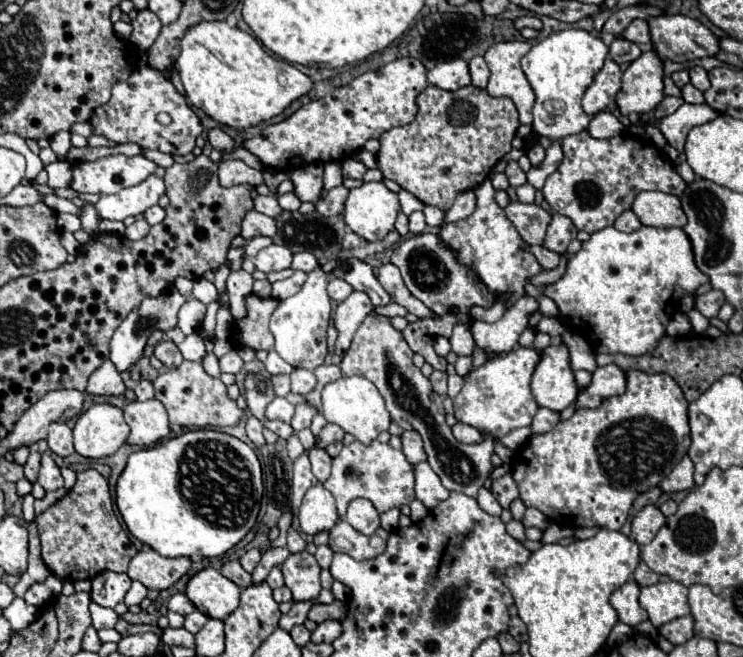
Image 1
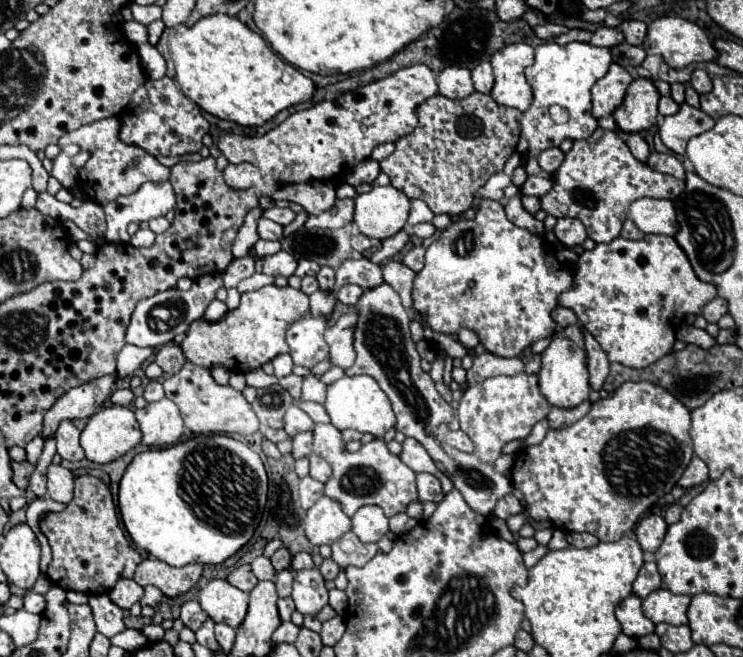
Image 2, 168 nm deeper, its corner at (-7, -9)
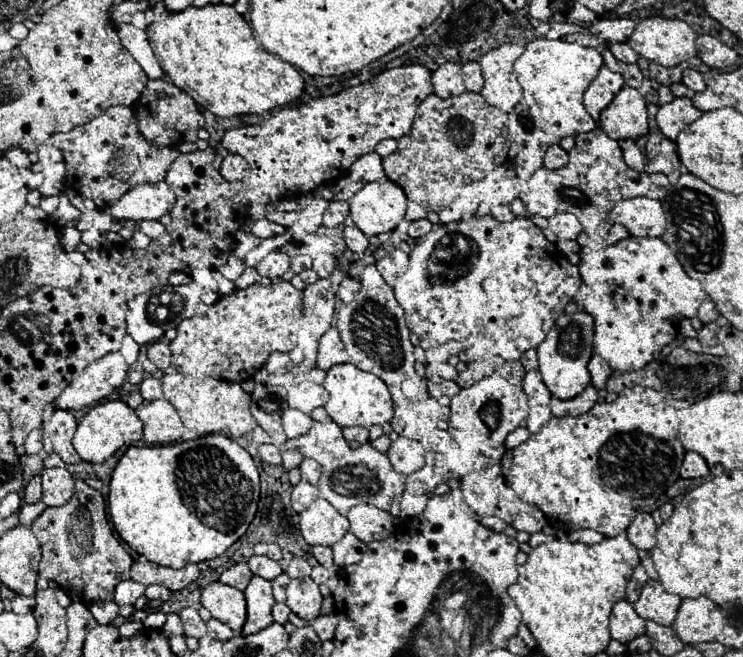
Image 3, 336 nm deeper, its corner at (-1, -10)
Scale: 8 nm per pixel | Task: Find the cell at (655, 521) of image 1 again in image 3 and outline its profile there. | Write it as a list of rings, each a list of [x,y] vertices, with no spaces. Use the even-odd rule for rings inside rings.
[[[639,512],[635,520],[631,520],[631,526],[627,530],[629,540],[639,548],[639,550],[653,550],[657,540],[657,524],[649,512]]]

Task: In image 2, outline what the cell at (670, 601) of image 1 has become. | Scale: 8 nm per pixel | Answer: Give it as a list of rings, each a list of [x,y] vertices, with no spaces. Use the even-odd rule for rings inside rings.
[[[657,589],[647,599],[643,599],[643,613],[657,625],[687,625],[687,607],[691,597],[675,595],[669,589]]]

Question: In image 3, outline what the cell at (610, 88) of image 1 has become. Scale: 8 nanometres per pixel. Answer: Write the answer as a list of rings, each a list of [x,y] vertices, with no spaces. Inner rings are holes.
[[[603,66],[597,74],[597,78],[591,82],[591,86],[585,90],[585,106],[589,114],[597,120],[601,110],[613,102],[615,94],[625,86],[625,80],[621,74],[611,72],[607,66]]]

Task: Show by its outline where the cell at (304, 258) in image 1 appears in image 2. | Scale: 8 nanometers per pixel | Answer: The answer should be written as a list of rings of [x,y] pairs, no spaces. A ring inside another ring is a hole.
[[[301,259],[301,261],[299,261],[299,267],[297,267],[297,271],[295,271],[295,275],[299,275],[299,277],[317,275],[317,273],[319,273],[319,265],[313,263],[311,259]]]

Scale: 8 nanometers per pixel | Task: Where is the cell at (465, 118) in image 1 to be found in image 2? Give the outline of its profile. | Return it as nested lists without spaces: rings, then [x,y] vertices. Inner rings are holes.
[[[471,93],[465,99],[447,99],[443,95],[433,95],[417,109],[419,125],[411,135],[395,141],[395,151],[385,157],[379,165],[381,171],[389,175],[391,185],[403,191],[409,199],[423,199],[433,213],[461,215],[471,207],[471,201],[493,173],[499,173],[509,155],[515,151],[515,145],[521,135],[521,113],[513,107],[503,107],[491,99],[491,95]]]

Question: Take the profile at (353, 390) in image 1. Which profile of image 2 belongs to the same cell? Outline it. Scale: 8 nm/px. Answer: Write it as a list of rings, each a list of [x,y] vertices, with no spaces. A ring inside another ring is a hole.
[[[357,375],[357,377],[343,377],[329,385],[327,389],[327,401],[325,409],[331,417],[331,423],[343,431],[343,429],[355,429],[359,433],[369,433],[375,439],[383,439],[385,431],[395,427],[395,413],[391,409],[391,403],[387,395],[381,391],[377,381],[367,375]]]

